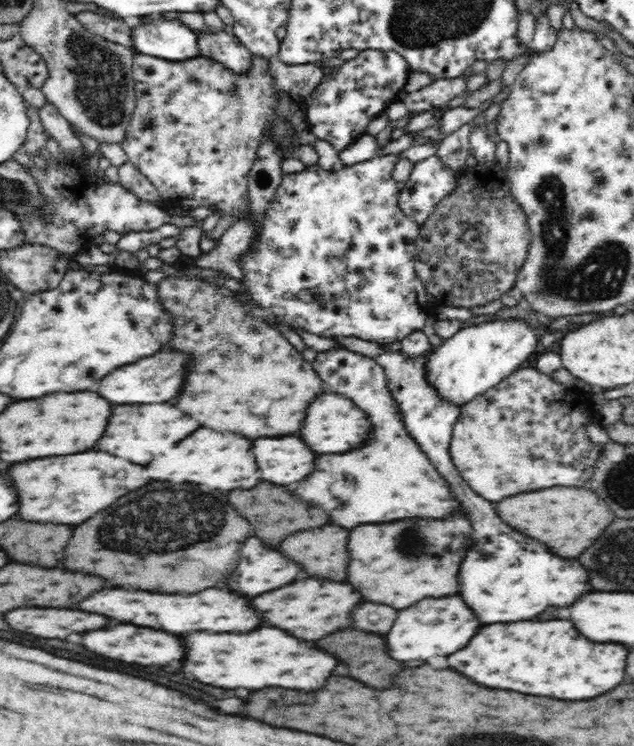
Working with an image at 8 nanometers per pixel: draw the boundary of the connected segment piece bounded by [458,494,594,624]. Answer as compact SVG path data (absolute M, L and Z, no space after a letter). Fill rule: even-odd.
M464 494L458 498L462 500L462 506L472 514L474 526L474 544L460 570L462 598L484 624L532 620L548 608L568 608L568 604L576 604L580 596L594 592L592 584L588 584L588 572L584 572L584 566L578 560L560 558L552 554L546 544L516 532L496 516L494 508L480 510L482 500L476 494Z

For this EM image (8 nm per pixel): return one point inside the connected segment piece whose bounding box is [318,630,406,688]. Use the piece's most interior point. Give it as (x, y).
(364, 655)

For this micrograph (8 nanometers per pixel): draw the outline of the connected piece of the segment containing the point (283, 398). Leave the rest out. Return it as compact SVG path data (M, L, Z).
M168 278L166 282L156 284L156 287L162 305L172 314L176 325L176 336L167 348L192 353L192 362L198 360L190 370L188 388L178 400L178 406L212 430L232 430L250 438L298 434L300 424L304 424L304 412L308 412L308 404L312 404L320 392L328 391L312 363L306 362L302 353L298 353L277 329L250 318L243 306L238 306L230 298L230 290L227 288L212 290L200 279L194 282L194 279L174 278Z

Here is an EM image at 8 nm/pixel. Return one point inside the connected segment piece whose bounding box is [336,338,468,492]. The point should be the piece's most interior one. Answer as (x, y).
(429, 419)

